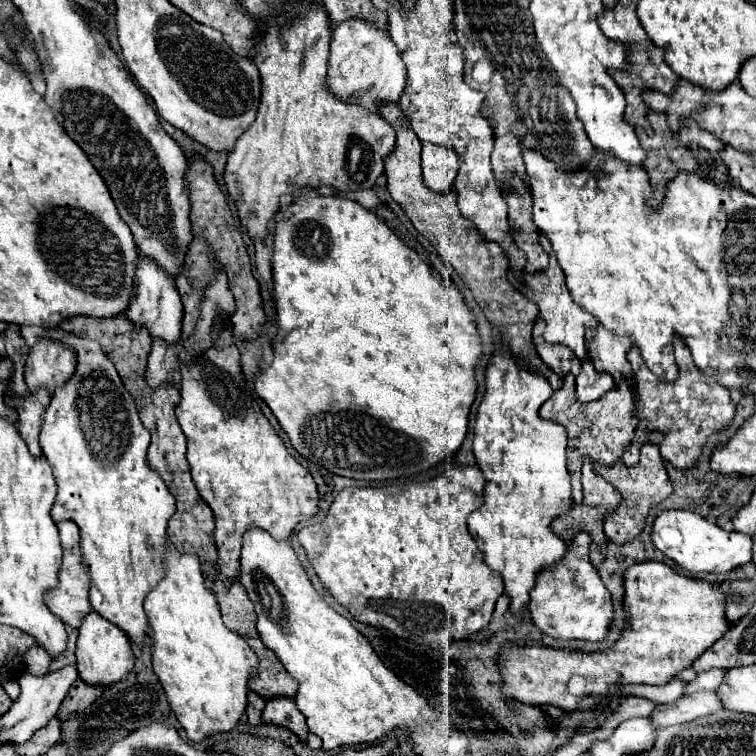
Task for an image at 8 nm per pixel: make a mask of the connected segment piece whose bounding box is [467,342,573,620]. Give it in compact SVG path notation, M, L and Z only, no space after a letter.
M501 342L495 344L495 356L487 368L487 392L479 406L473 440L475 460L485 476L485 504L469 516L467 524L473 540L485 556L485 564L501 574L505 594L509 596L509 610L519 620L529 616L529 592L535 586L537 574L557 564L567 550L565 542L551 530L553 520L567 514L573 506L571 478L565 466L567 432L561 424L539 418L539 408L551 398L551 394L553 390L549 388L547 380L541 380L541 376L533 376L531 372L525 372L513 364L513 356L505 352L505 346Z

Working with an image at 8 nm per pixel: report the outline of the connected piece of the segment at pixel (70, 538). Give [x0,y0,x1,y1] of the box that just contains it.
[45,522,93,628]

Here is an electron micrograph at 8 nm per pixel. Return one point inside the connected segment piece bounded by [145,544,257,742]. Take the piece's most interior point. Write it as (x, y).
(204, 668)

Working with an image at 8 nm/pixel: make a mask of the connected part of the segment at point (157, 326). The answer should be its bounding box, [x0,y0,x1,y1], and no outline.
[125,258,183,344]

